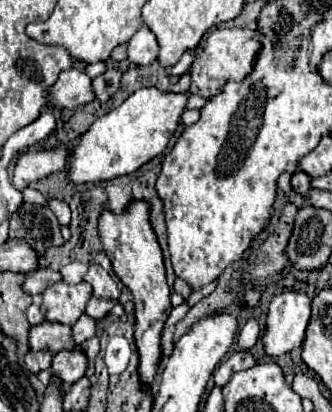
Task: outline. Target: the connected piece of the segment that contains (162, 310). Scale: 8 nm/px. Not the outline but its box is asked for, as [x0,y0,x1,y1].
[99,202,171,390]

